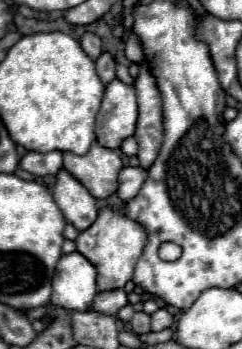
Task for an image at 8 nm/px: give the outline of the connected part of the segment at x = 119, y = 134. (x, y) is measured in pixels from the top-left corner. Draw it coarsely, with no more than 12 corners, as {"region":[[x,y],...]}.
{"region":[[119,78],[107,84],[97,142],[119,148],[133,136],[137,96]]}

